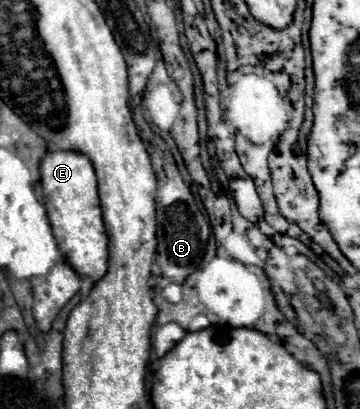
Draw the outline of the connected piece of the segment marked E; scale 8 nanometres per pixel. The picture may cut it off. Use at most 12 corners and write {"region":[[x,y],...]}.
{"region":[[42,159],[44,207],[80,277],[102,279],[108,237],[92,163]]}

